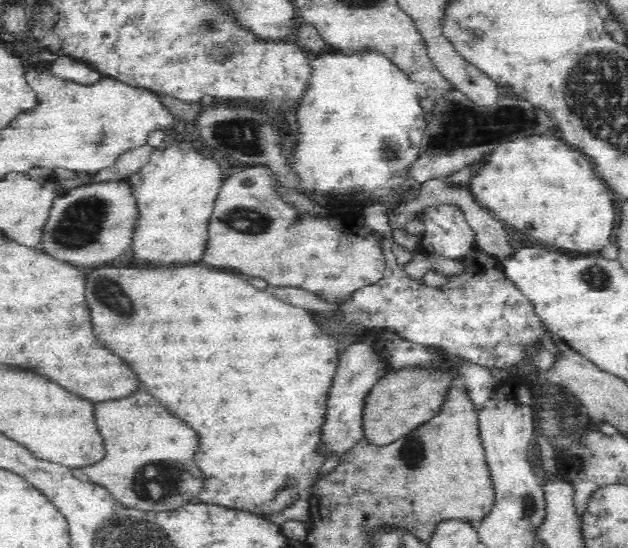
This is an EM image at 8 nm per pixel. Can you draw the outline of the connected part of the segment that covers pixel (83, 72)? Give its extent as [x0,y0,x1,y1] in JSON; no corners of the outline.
[49,55,103,85]

